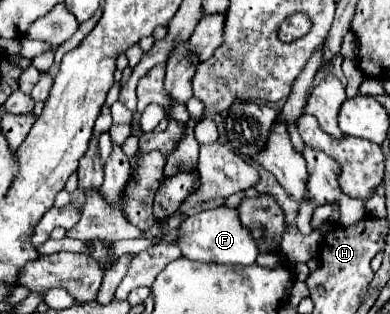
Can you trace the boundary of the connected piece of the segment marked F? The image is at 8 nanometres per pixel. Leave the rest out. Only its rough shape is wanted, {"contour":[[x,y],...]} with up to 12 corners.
{"contour":[[234,208],[188,216],[158,242],[198,262],[250,266],[258,246]]}

